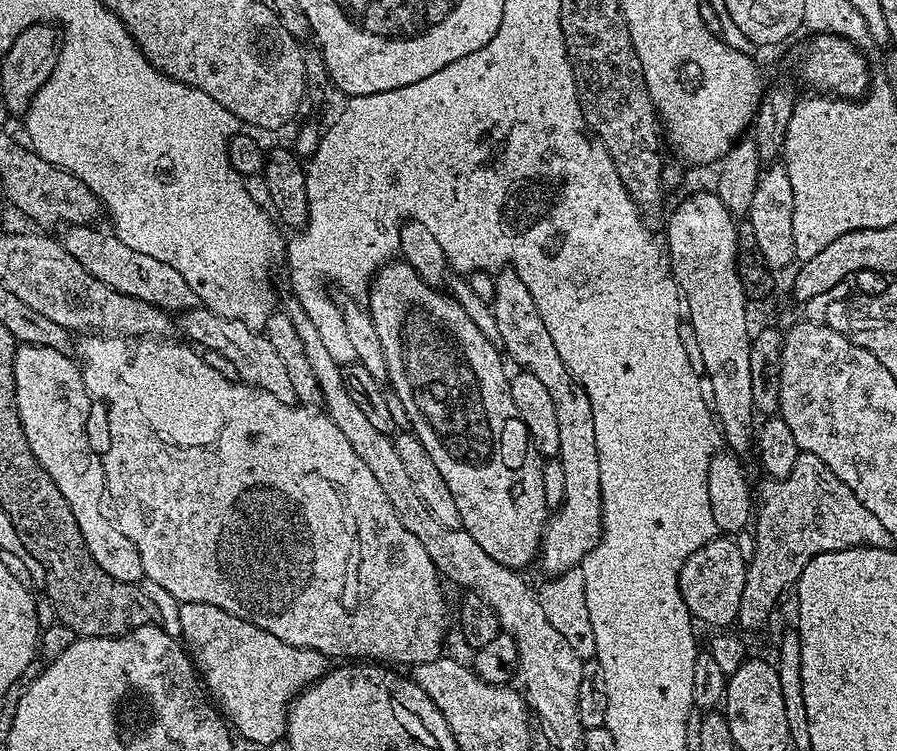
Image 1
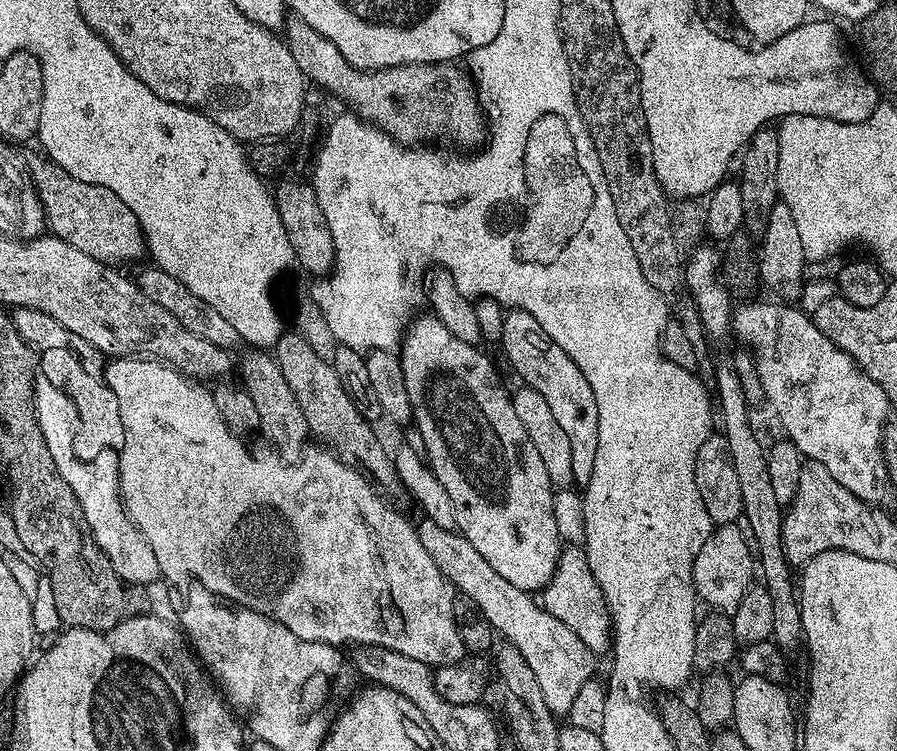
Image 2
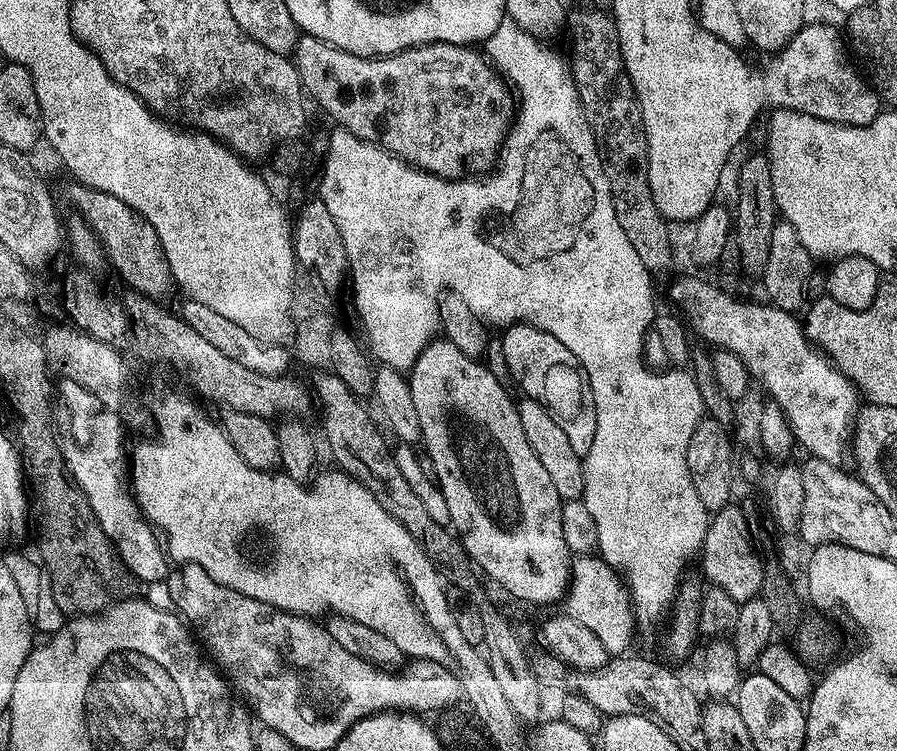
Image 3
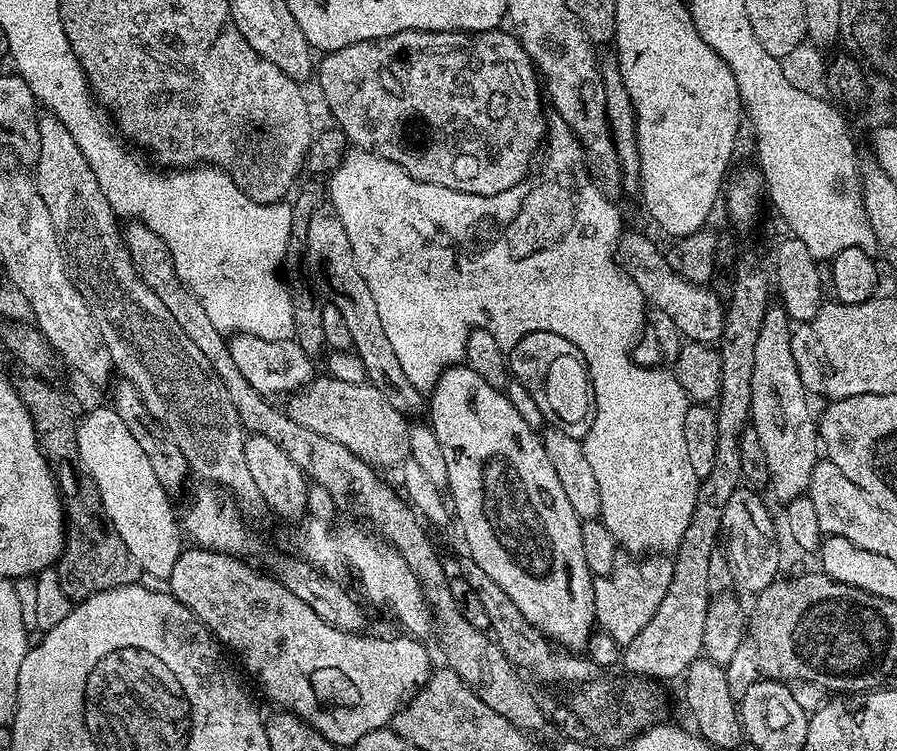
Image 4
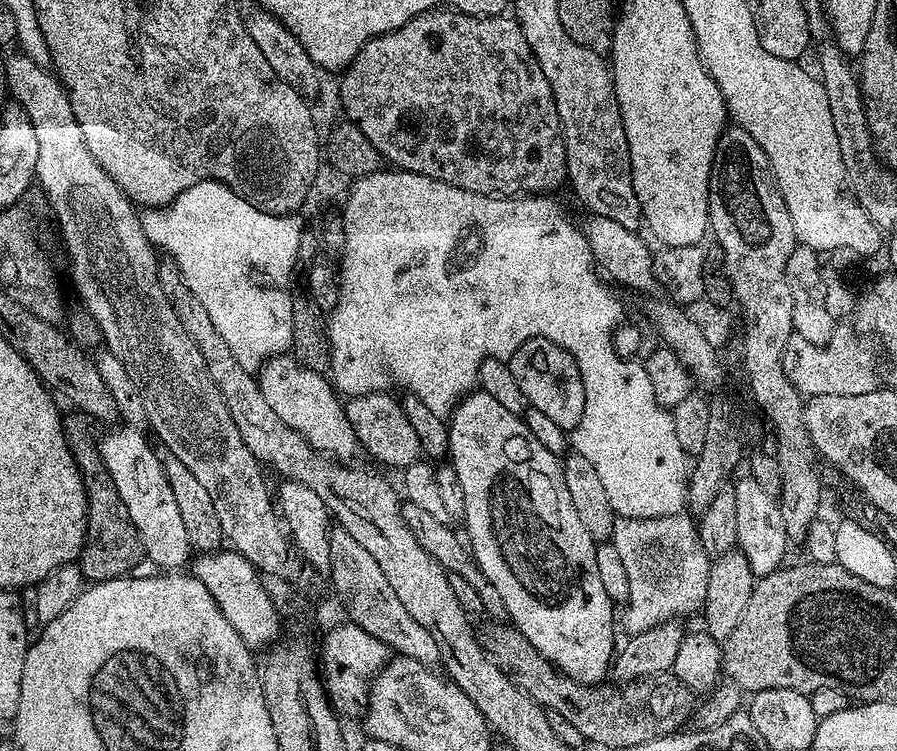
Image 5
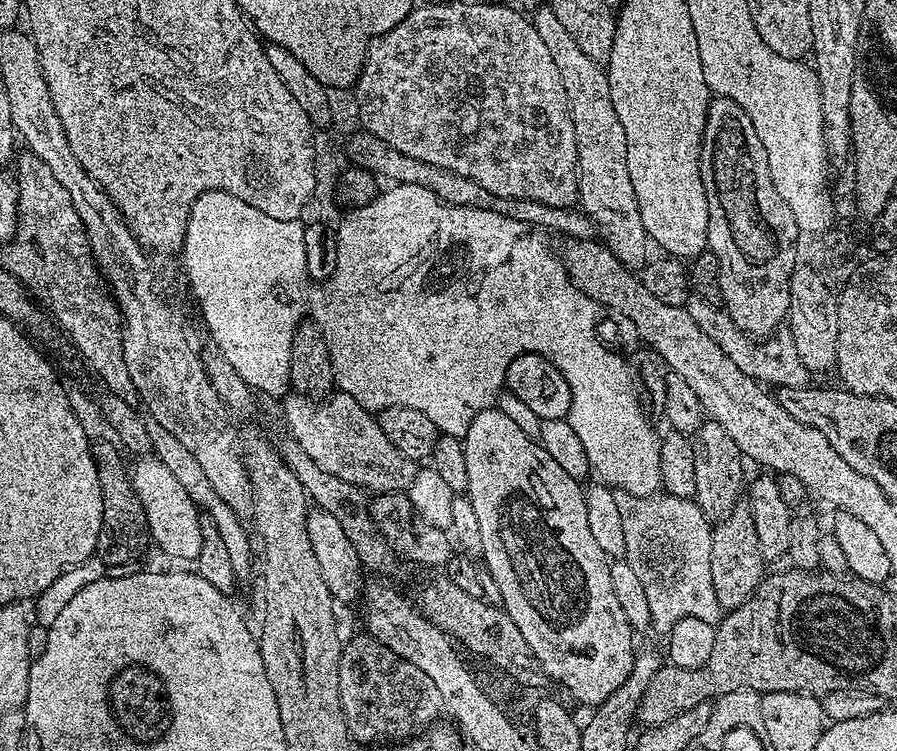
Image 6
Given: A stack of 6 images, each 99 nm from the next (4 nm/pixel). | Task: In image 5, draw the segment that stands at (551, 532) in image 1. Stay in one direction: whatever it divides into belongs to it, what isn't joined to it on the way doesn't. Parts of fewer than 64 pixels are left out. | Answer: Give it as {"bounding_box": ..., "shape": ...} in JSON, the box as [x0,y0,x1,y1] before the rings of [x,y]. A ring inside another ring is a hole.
{"bounding_box":[506,336,586,430],"shape":[[[539,336],[518,346],[518,350],[514,350],[514,354],[506,363],[529,405],[536,407],[555,425],[565,430],[580,425],[586,394],[582,390],[582,374],[565,348]]]}

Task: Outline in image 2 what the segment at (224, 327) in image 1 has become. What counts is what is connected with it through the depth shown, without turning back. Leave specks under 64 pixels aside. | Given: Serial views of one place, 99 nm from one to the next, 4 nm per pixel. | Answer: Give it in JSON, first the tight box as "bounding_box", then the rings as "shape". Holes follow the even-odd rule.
{"bounding_box":[238,350,311,463],"shape":[[[248,350],[241,360],[238,360],[239,379],[244,388],[254,400],[260,419],[258,428],[272,440],[273,448],[281,459],[288,463],[296,463],[304,455],[311,437],[311,432],[306,422],[306,417],[302,414],[302,407],[298,406],[298,399],[290,390],[289,383],[283,378],[282,370],[275,355],[268,350]]]}

